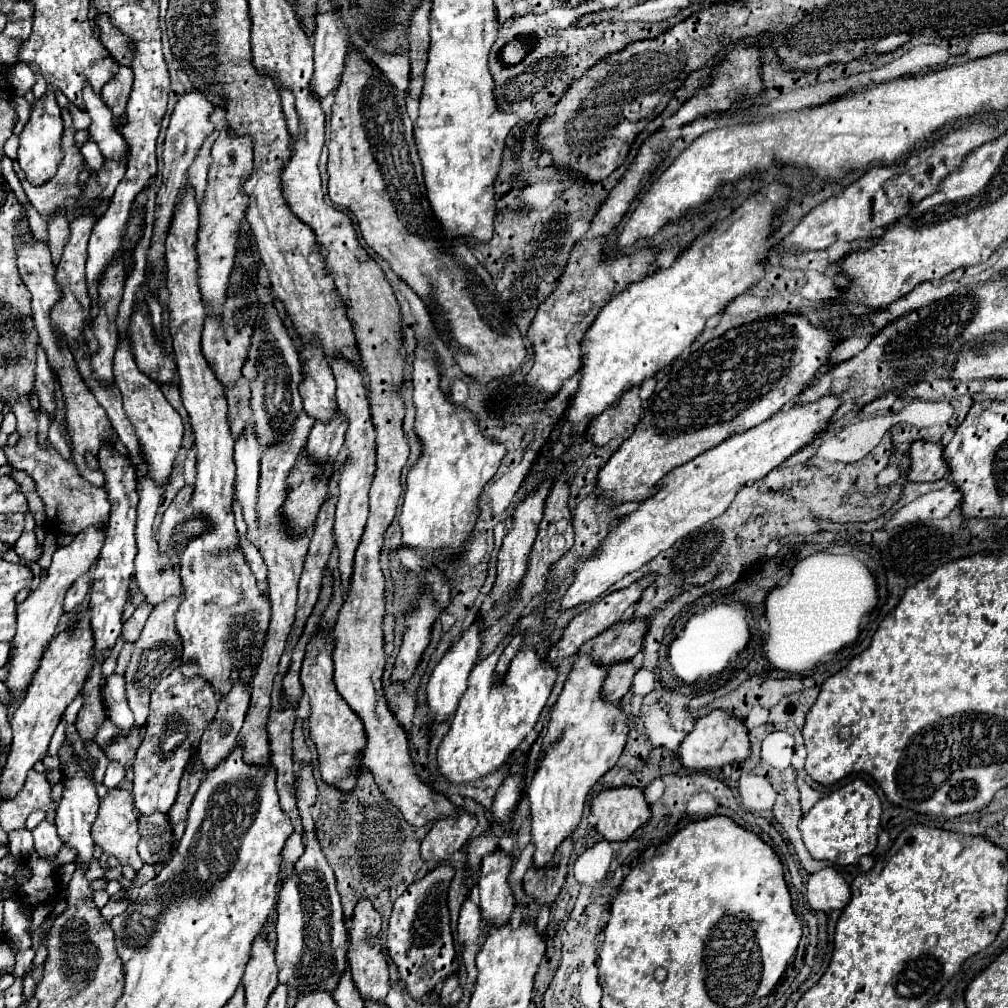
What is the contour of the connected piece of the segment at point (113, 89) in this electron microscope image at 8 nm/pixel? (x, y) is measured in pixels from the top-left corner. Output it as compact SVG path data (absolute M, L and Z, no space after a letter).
M117 64L115 76L101 90L103 100L107 102L107 106L111 106L113 114L115 114L115 126L119 126L119 118L125 112L125 104L127 104L127 98L131 92L131 82L133 82L131 68Z

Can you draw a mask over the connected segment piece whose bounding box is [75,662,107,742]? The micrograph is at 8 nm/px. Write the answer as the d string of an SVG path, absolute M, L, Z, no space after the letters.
M99 662L99 666L95 666L95 670L91 672L91 678L87 678L87 682L83 686L85 704L79 710L77 724L75 724L83 742L95 738L95 732L97 732L99 724L107 716L107 710L103 706L103 696L101 696L103 684L105 684L105 678L101 676L101 662Z

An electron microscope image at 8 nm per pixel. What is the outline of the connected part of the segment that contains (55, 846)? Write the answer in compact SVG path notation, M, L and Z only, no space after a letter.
M43 820L35 830L33 830L33 838L35 838L35 852L49 860L51 864L57 860L57 852L59 848L63 846L61 838L57 836L57 830L55 830L55 824Z

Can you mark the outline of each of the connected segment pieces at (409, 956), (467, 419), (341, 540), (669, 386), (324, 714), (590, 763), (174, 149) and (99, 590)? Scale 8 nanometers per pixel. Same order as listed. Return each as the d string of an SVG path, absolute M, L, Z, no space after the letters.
M439 866L427 872L419 882L411 884L403 896L393 904L387 932L387 950L391 960L399 970L399 980L411 998L421 998L437 988L439 982L447 980L457 972L457 958L453 936L449 928L449 910L447 910L447 890L453 876L451 866Z
M417 346L415 350L413 386L417 408L415 432L423 442L423 454L409 470L405 482L405 502L399 516L403 544L419 546L427 552L449 548L445 554L457 554L477 520L477 498L481 488L497 472L505 448L481 434L469 410L453 406L445 394L441 394L437 360L435 356L429 356L423 346Z
M335 358L335 362L329 362L329 366L337 380L339 414L347 418L347 432L345 432L347 458L339 468L339 472L341 472L339 502L337 502L337 514L335 514L335 542L337 542L337 550L339 550L339 572L341 572L343 586L347 586L347 578L351 578L355 548L365 530L365 520L367 520L367 512L369 512L367 494L369 494L373 474L375 474L375 428L371 422L367 388L363 386L363 378L359 378L359 372L353 366L347 366L347 362L339 362L339 358Z
M779 314L733 328L721 338L703 344L687 358L677 358L671 372L657 380L657 388L645 402L643 418L637 424L635 432L613 452L607 464L599 470L595 490L601 490L601 496L607 498L613 506L645 500L653 494L659 480L673 468L719 446L733 434L741 434L765 422L785 404L791 404L807 386L807 382L811 382L811 378L821 370L821 366L827 364L827 356L833 346L833 332L815 328L813 324L809 324L807 318Z
M325 636L311 638L307 646L307 654L301 666L301 684L305 694L309 696L311 716L309 716L309 734L315 742L319 754L319 772L321 778L341 792L353 792L359 776L361 756L367 746L367 734L359 716L349 708L349 704L341 698L333 682L333 662L331 662L333 644L325 644Z
M581 654L573 664L565 688L551 712L547 734L543 736L545 756L527 786L527 796L531 800L531 842L535 844L535 868L545 866L553 858L559 844L571 836L581 822L589 790L617 764L625 748L629 732L627 716L617 708L617 704L601 700L605 674L607 668L597 666L589 654Z
M193 88L185 94L179 96L175 110L171 114L169 126L167 126L167 134L165 134L165 142L163 142L163 184L157 192L157 208L155 208L155 230L153 230L153 242L151 242L151 250L147 254L149 266L155 270L155 274L161 274L165 270L165 260L163 260L163 242L165 242L165 234L167 234L167 226L171 222L171 214L177 202L177 194L185 184L185 174L199 150L199 142L203 142L203 138L207 138L207 134L211 134L215 130L215 126L211 126L209 122L209 114L213 110L213 104L203 96L201 90Z
M103 446L99 452L99 464L101 470L107 474L107 494L113 500L111 518L105 530L105 542L101 548L101 554L95 564L95 576L93 576L93 588L89 598L91 608L91 628L95 634L95 650L103 650L107 646L113 646L123 624L121 614L125 608L129 582L133 576L133 560L137 554L135 544L135 508L137 508L137 482L135 482L135 470L131 470L129 458L123 458L121 454L115 454L115 450L109 450L109 446Z

